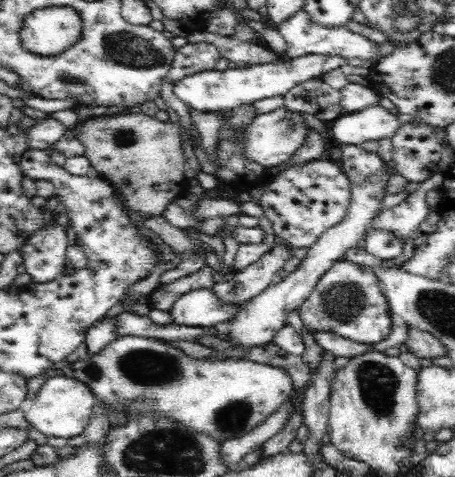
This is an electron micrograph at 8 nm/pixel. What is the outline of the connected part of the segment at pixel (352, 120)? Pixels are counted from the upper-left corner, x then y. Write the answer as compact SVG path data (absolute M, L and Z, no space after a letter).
M373 89L377 104L343 114L331 124L331 138L340 146L360 146L362 142L389 138L400 122L381 105L383 97Z

